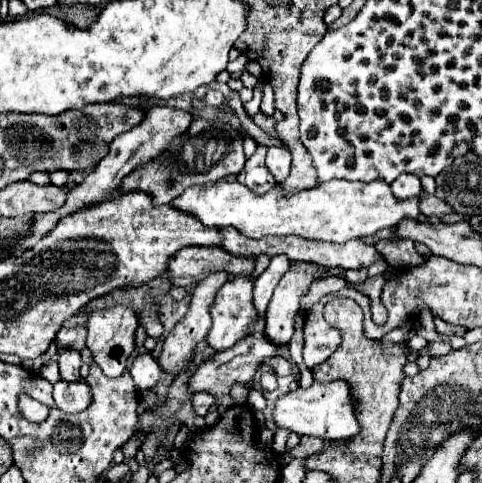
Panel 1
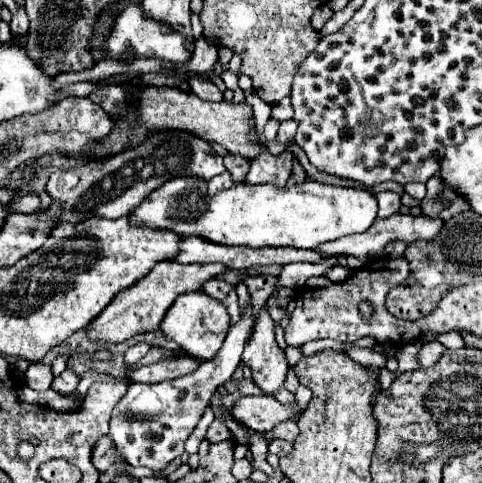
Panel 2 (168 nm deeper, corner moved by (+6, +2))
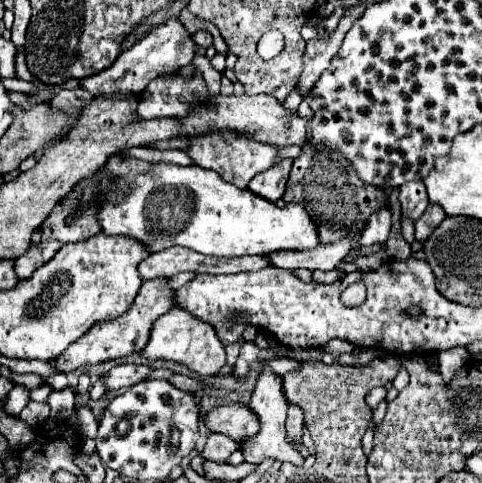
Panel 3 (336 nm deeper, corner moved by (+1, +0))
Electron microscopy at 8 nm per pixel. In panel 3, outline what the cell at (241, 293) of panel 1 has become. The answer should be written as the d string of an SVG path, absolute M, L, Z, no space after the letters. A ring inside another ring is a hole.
M177 308L155 320L149 344L145 346L143 354L147 358L167 358L183 362L199 376L213 376L225 366L225 348L223 342L217 338L213 326L209 326L209 322L193 318L193 314L189 314L187 310L177 310Z

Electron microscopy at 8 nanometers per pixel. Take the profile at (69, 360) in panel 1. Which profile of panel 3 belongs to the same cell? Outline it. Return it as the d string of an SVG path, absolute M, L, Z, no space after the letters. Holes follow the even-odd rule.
M71 386L63 390L55 390L47 398L47 404L51 406L51 418L57 422L65 422L75 412L75 390Z

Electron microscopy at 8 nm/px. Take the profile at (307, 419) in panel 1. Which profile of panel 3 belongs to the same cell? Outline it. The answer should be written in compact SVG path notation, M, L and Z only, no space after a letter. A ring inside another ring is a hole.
M229 402L229 404L215 406L205 416L205 424L209 426L211 432L225 434L233 438L235 442L239 442L245 436L253 436L259 430L257 414L253 414L253 410L249 410L249 406L241 402Z

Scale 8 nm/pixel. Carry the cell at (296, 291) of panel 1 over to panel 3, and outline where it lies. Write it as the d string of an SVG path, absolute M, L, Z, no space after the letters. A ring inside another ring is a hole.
M261 360L263 368L259 372L259 378L255 382L255 390L253 390L253 396L251 396L251 402L249 402L249 408L259 416L261 420L261 430L249 438L249 442L245 444L243 448L243 454L245 454L245 462L251 462L251 464L261 464L265 458L275 458L279 462L291 462L295 466L301 466L303 464L303 458L299 452L295 452L291 448L291 444L287 442L285 438L285 418L287 418L287 408L289 408L289 400L285 398L283 394L283 378L279 374L275 374L269 366L267 366L267 360Z

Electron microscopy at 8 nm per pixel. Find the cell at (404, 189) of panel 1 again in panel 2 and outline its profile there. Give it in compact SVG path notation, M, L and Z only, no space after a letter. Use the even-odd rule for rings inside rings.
M380 192L376 194L378 202L378 218L388 218L398 212L400 208L400 196L396 192Z

